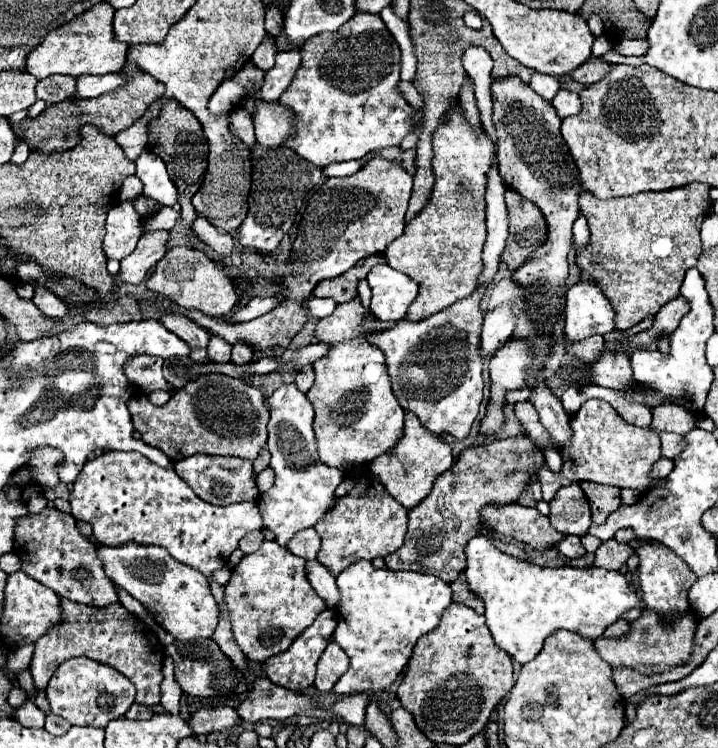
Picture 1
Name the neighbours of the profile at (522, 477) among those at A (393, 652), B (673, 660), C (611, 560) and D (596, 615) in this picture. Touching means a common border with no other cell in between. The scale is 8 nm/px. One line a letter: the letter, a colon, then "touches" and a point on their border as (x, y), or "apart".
A: touches (435, 576)
B: apart
C: apart
D: touches (464, 551)

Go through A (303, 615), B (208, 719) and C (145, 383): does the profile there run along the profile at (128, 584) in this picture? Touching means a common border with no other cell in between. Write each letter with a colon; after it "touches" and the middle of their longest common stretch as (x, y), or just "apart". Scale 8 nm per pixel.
A: touches (218, 610)
B: apart
C: apart

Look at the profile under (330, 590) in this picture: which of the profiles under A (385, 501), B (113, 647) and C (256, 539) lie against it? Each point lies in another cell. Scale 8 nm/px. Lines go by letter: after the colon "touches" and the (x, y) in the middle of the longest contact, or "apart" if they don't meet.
A: touches (326, 567)
B: apart
C: apart

